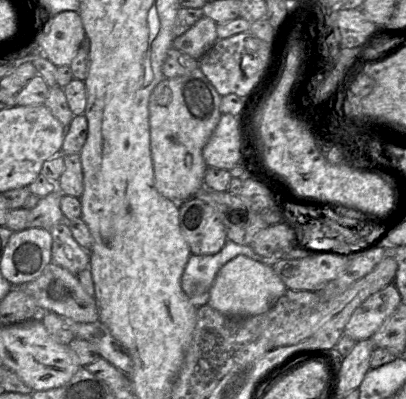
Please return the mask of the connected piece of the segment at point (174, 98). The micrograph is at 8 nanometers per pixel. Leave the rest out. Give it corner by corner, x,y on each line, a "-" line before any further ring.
200,68
175,78
164,78
149,98
150,147
155,187
167,199
183,203
195,197
204,184
208,166
203,148
217,127
222,96

